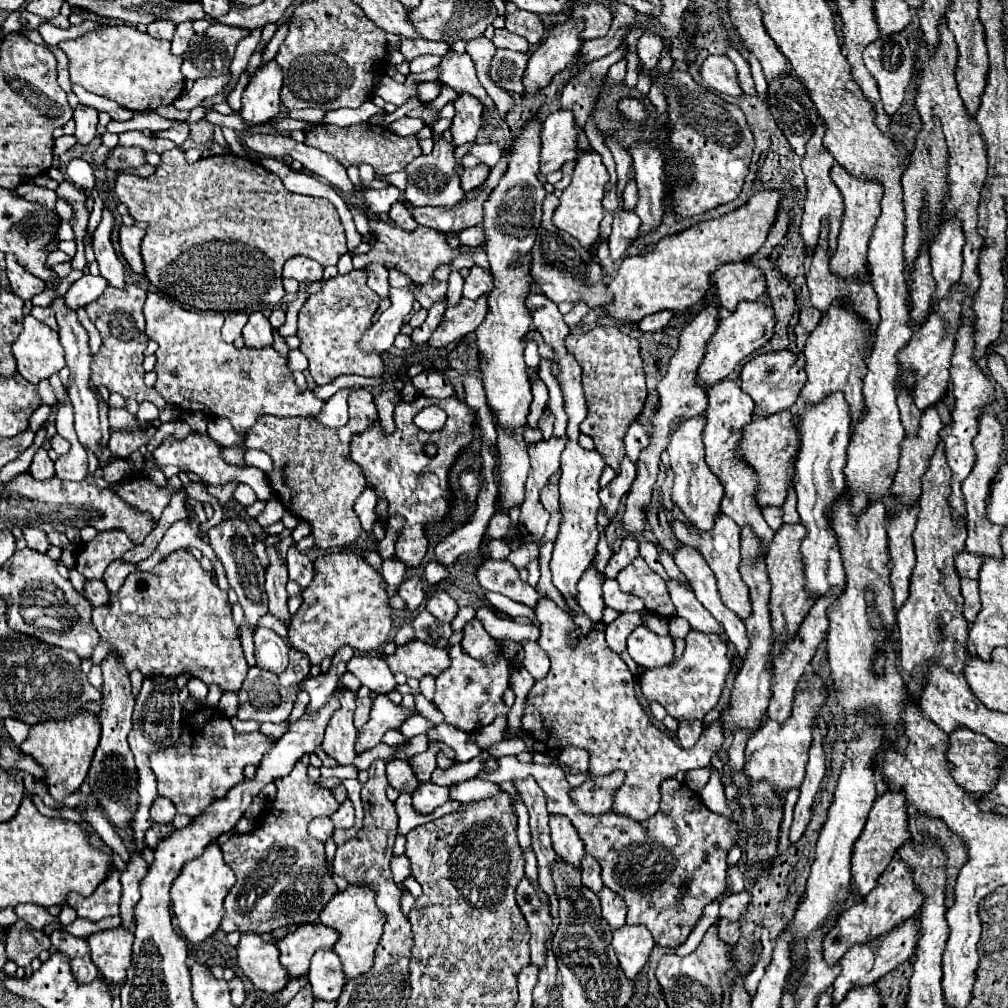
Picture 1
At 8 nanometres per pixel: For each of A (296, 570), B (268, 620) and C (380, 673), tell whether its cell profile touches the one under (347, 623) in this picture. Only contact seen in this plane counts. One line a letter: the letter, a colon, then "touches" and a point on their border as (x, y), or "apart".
A: touches (311, 577)
B: touches (288, 637)
C: touches (365, 652)

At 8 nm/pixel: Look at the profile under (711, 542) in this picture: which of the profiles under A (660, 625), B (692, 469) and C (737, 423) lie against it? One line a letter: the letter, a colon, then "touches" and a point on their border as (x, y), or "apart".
A: apart
B: touches (713, 525)
C: touches (732, 520)

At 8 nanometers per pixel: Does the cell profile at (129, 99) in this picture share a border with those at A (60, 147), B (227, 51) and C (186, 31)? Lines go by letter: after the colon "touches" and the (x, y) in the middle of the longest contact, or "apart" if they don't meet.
A: apart
B: touches (180, 68)
C: touches (172, 52)

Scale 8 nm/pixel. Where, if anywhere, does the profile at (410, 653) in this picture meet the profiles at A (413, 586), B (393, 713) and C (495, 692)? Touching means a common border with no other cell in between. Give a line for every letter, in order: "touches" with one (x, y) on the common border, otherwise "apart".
A: apart
B: apart
C: touches (449, 663)

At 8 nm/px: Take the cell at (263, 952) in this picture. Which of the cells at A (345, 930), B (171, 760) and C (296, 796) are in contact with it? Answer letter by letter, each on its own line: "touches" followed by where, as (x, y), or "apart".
A: apart
B: apart
C: touches (252, 931)

